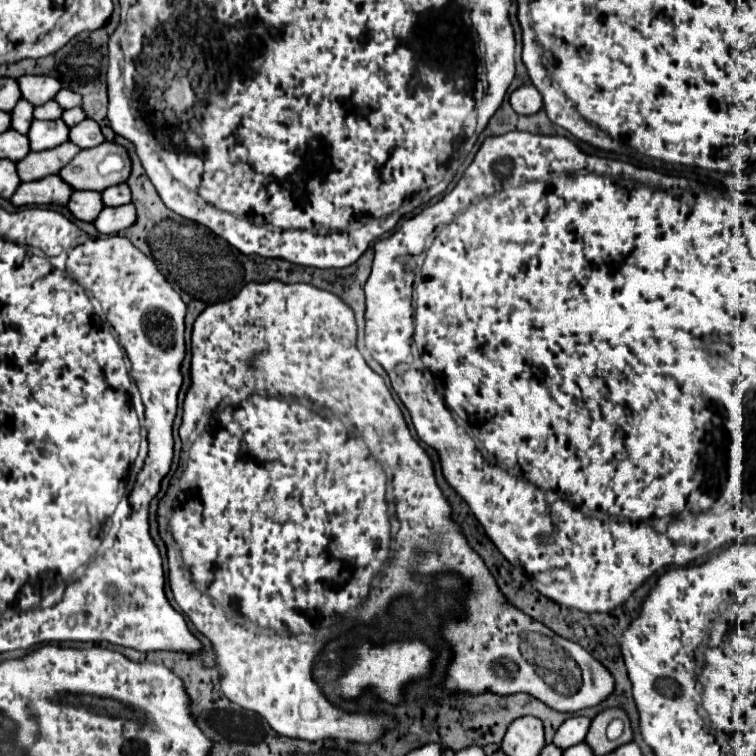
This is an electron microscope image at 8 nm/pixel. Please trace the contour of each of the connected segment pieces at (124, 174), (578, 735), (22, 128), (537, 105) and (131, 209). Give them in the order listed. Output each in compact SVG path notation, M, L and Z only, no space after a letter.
M102 142L100 146L80 150L80 156L60 172L62 180L74 190L102 192L108 186L122 184L132 172L128 150L116 142Z
M572 716L572 718L568 718L568 720L558 728L558 732L556 732L556 736L554 736L554 744L560 746L562 750L566 750L566 748L570 748L570 746L582 742L582 740L586 738L586 732L588 732L588 728L590 728L590 722L592 722L592 720L590 720L588 716Z
M20 100L16 108L12 110L12 128L26 134L30 130L30 124L34 120L34 106L28 104L28 100Z
M524 84L512 92L510 104L518 114L536 114L542 108L542 96L532 84Z
M122 204L114 208L104 208L100 216L94 220L100 234L116 234L120 230L126 230L136 220L136 206L134 204Z

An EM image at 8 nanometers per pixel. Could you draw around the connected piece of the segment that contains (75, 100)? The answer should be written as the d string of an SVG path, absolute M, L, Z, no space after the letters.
M68 88L60 90L56 94L56 102L62 106L62 108L74 108L74 106L80 106L82 104L82 96L78 92L72 92Z

